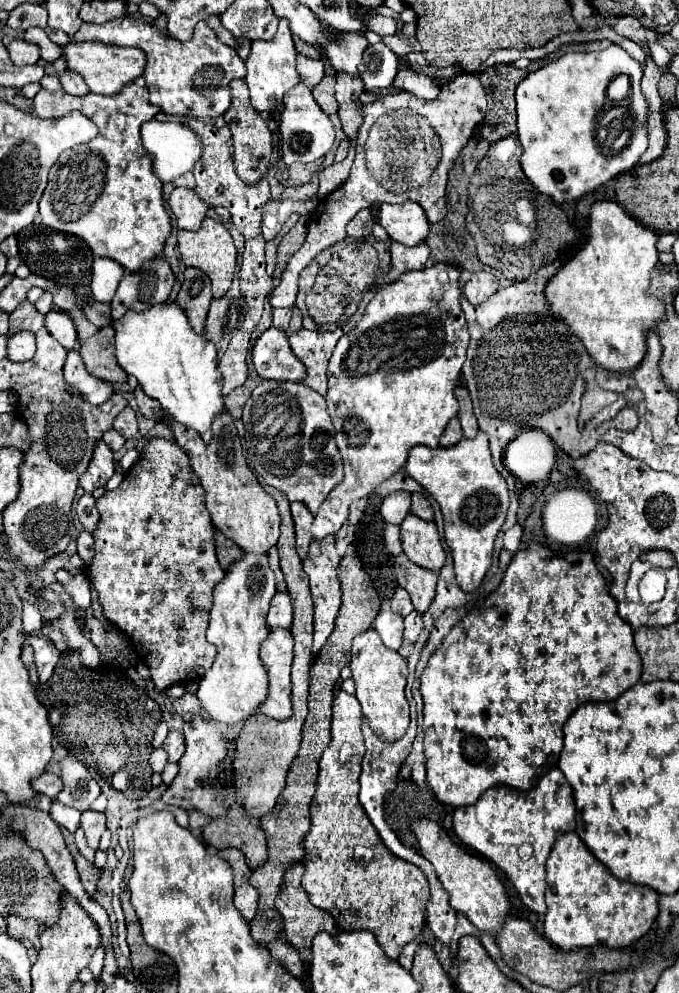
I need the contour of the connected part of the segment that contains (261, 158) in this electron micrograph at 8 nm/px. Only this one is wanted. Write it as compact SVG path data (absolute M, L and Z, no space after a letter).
M234 79L230 83L232 89L232 105L230 109L224 113L224 119L232 131L232 141L234 141L234 167L236 167L236 175L240 175L240 179L244 179L246 183L258 183L258 179L262 179L270 167L270 159L272 159L272 133L266 125L266 121L260 117L260 113L256 109L250 107L250 97L248 97L248 87L242 79Z

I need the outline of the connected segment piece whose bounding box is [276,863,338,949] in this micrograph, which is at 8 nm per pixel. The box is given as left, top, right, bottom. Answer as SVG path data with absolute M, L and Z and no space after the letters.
M294 863L286 869L286 875L284 875L284 883L280 887L280 895L276 897L276 909L280 911L282 919L284 919L284 937L286 941L296 947L296 949L310 949L312 945L312 939L316 933L320 931L326 931L326 933L338 933L336 929L336 921L332 919L330 913L324 913L320 911L318 907L314 907L306 895L306 891L302 889L300 885L300 879L302 879L302 873L304 873L304 865L302 863Z

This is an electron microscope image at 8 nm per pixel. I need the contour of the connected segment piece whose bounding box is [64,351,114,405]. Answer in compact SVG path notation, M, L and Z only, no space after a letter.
M68 351L68 359L64 363L64 379L74 393L78 391L92 405L102 405L114 393L114 389L108 381L96 379L86 371L78 351Z

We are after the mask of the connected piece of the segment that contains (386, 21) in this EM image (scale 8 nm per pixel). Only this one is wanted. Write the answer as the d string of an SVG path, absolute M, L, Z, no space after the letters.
M372 15L370 21L366 23L366 27L378 35L396 35L398 31L398 25L396 25L396 19L392 17L382 17L382 15Z

